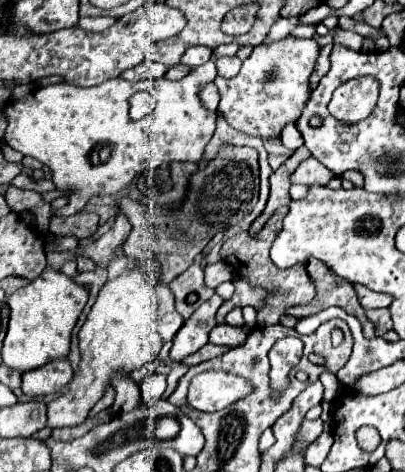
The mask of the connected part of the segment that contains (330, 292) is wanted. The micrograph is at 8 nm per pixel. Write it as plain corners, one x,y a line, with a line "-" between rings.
308,259
306,261
306,271
310,275
310,279
316,283
316,299
308,305
300,305
300,307
290,307
286,313
296,315
298,319
314,315
316,311
322,311
324,307
330,305
338,305
342,309
346,309
350,315
356,315
364,327
364,335
368,335
368,339
372,339
376,335
374,323
366,317
364,309
360,307
358,295
352,287
352,283
348,283
346,279
340,279
326,263
322,263
320,259

